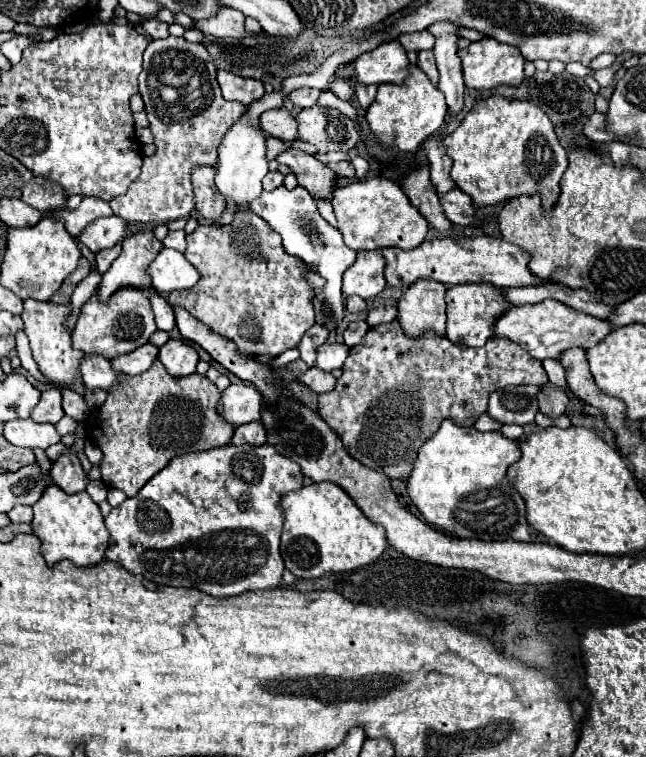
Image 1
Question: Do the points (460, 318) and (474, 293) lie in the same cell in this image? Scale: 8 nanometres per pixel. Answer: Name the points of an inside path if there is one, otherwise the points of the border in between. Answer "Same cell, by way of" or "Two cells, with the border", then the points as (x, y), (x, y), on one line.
Same cell, by way of (460, 305)

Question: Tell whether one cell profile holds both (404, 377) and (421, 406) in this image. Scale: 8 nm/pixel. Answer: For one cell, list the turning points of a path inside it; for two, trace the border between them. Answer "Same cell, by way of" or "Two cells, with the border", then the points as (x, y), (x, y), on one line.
Same cell, by way of (412, 393)

